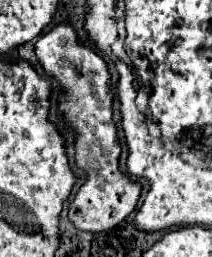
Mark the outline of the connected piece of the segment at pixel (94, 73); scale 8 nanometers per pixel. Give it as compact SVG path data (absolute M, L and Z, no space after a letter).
M61 24L43 34L35 44L35 54L41 68L59 82L59 118L75 134L75 166L85 172L85 184L69 204L69 220L85 232L103 232L119 226L137 206L141 184L121 174L117 160L121 154L117 130L111 120L113 96L109 92L109 70L105 60L85 48L71 26Z

